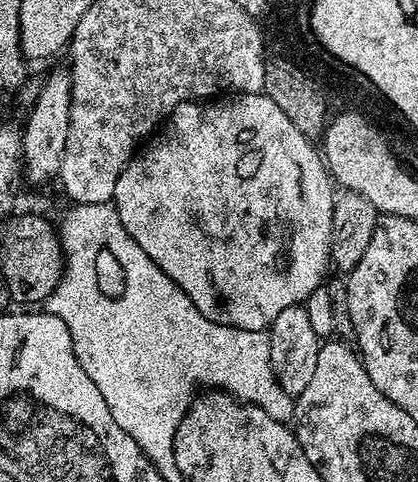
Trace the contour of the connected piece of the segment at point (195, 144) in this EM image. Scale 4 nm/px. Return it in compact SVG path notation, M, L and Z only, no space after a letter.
M238 94L231 98L234 99L226 103L210 100L203 104L195 100L179 104L170 113L165 125L135 153L124 172L120 172L112 201L116 212L120 212L120 224L128 228L128 236L132 236L132 240L136 240L136 244L140 244L140 248L152 256L155 264L189 296L192 304L196 304L196 308L200 308L208 320L241 330L266 330L276 320L276 316L284 312L284 308L305 303L306 297L317 286L323 285L327 277L326 266L331 265L330 233L336 186L315 143L301 134L299 128L292 124L292 120L288 120L268 95Z

